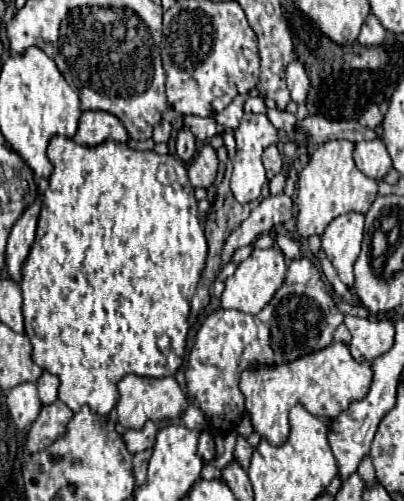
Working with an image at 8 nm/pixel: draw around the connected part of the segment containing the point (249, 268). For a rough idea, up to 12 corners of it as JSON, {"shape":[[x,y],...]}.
{"shape":[[279,246],[253,248],[225,280],[221,306],[257,314],[281,288]]}

